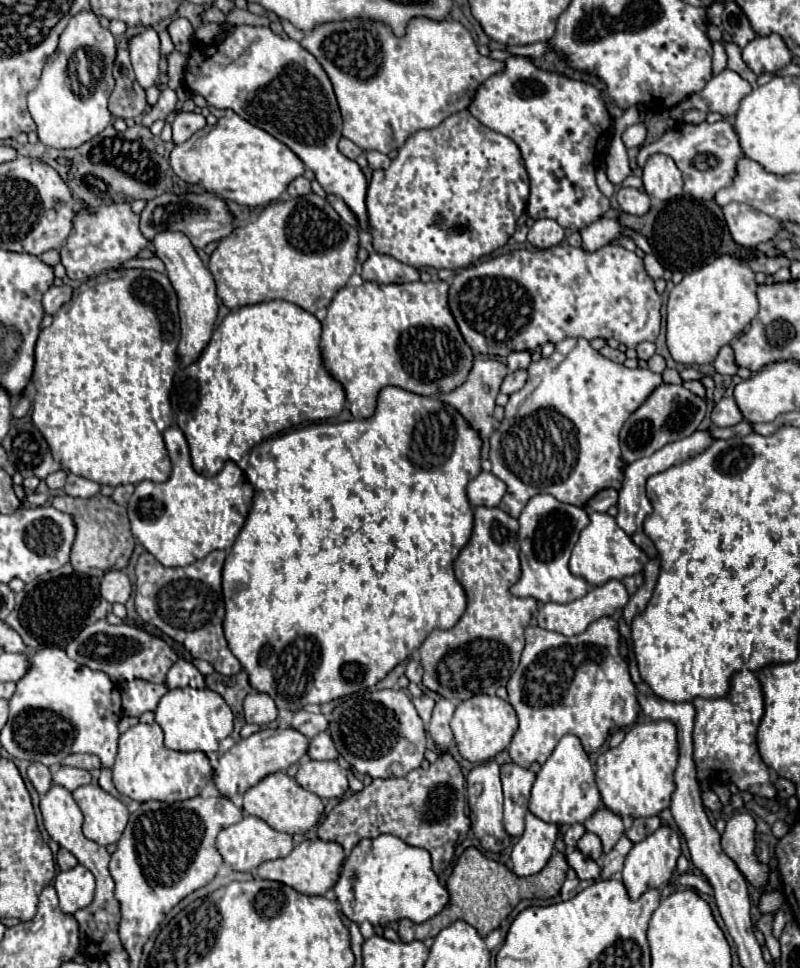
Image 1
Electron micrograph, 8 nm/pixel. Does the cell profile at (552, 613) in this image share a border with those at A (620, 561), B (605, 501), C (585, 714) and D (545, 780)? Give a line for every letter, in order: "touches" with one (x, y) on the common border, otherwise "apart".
A: touches (606, 582)
B: apart
C: touches (574, 634)
D: apart

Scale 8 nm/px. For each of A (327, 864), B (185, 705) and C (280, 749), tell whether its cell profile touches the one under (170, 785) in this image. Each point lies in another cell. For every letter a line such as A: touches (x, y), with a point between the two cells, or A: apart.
A: apart
B: touches (173, 748)
C: touches (212, 773)

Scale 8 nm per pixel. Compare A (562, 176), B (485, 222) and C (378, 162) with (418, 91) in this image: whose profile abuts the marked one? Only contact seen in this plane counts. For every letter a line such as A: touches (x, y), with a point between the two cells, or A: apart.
A: touches (484, 81)
B: touches (432, 127)
C: touches (376, 150)

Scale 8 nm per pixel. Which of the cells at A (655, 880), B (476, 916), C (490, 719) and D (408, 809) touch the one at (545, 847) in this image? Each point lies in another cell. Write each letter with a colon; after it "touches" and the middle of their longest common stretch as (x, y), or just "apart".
A: apart
B: touches (531, 874)
C: apart
D: apart

